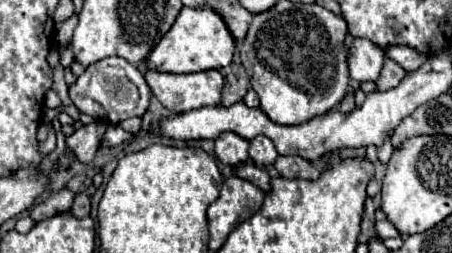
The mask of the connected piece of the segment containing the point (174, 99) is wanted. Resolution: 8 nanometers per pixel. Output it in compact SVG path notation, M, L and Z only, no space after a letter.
M146 70L144 76L152 94L174 114L220 104L224 78L218 70L196 74L168 74Z

